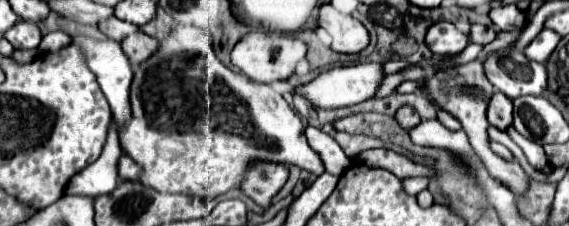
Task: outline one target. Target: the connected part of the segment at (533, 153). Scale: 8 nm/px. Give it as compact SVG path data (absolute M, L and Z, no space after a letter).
M514 127L508 129L508 135L510 135L512 141L524 151L528 163L530 163L534 169L542 169L544 165L548 165L546 153L544 153L544 149L542 149L538 143L534 143L534 141L530 141L530 139L526 139L526 137L522 137Z

